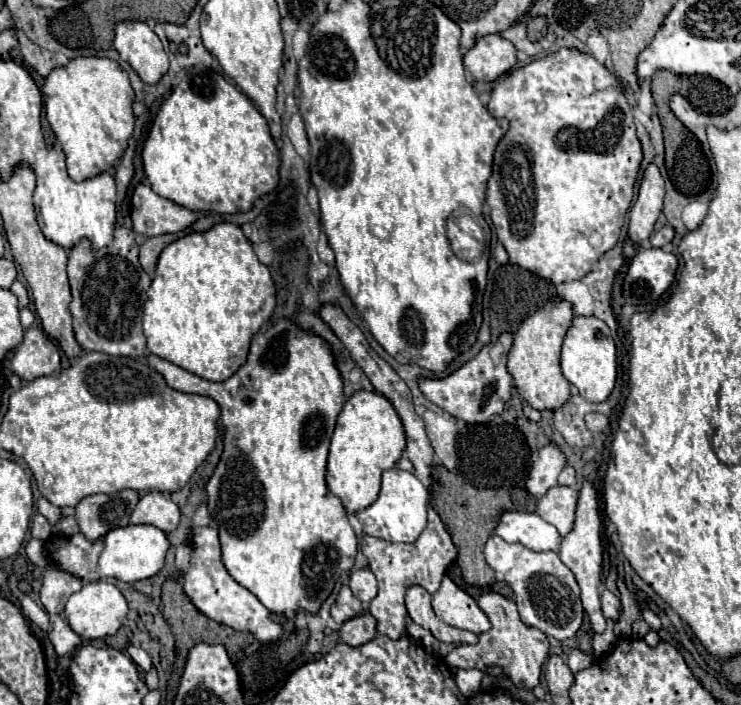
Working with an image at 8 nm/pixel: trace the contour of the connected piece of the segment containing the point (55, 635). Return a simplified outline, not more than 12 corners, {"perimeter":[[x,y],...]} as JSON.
{"perimeter":[[58,614],[50,616],[48,638],[58,656],[72,654],[80,636]]}

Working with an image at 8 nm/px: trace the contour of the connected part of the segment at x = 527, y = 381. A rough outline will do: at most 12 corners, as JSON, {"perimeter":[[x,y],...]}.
{"perimeter":[[566,300],[524,320],[508,372],[534,410],[570,398],[560,346],[574,312]]}

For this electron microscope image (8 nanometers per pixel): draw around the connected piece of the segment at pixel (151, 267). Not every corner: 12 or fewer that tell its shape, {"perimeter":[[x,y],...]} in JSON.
{"perimeter":[[180,234],[148,238],[140,246],[140,264],[154,276],[160,252]]}

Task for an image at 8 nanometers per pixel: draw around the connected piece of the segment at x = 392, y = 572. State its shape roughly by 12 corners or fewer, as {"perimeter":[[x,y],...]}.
{"perimeter":[[438,512],[414,544],[366,536],[378,632],[406,632],[404,592],[440,587],[458,550]]}

